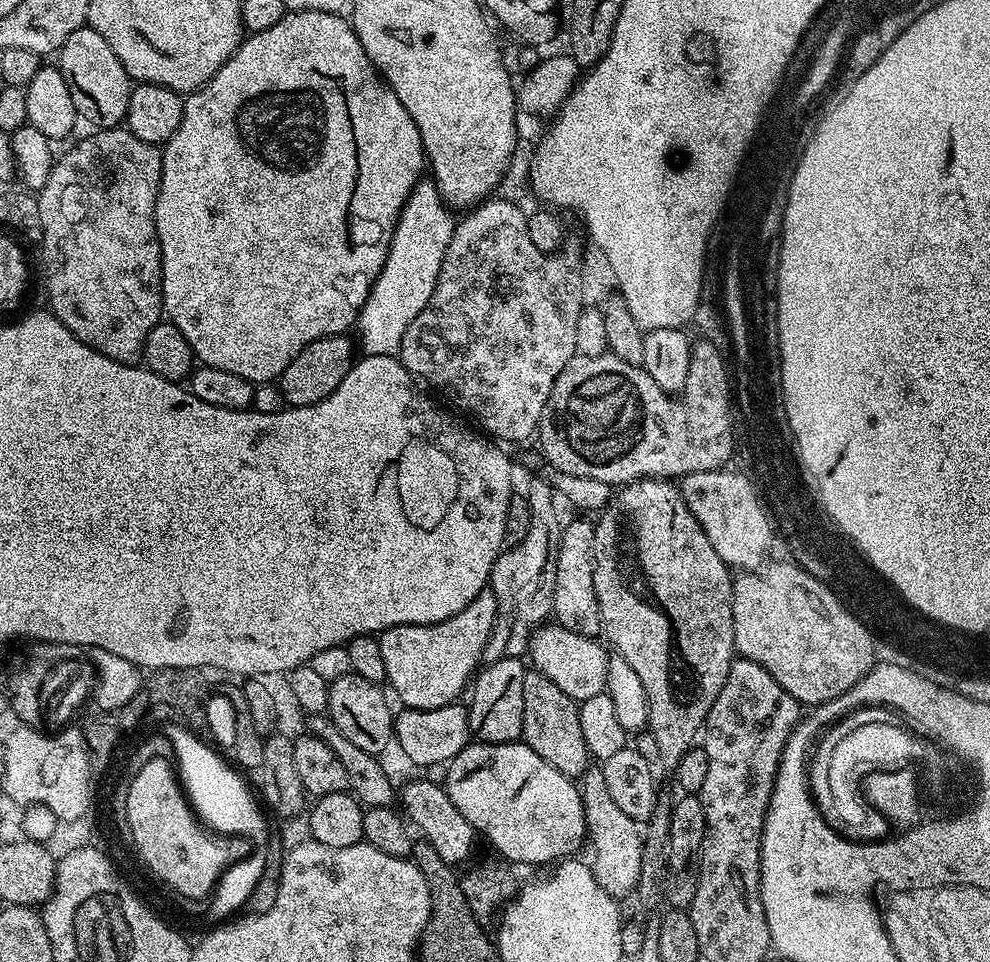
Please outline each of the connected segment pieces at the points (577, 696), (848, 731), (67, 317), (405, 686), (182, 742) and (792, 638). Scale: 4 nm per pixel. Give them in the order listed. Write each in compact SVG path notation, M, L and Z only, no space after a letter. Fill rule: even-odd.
M549 622L544 624L528 640L528 656L532 659L531 667L542 673L562 694L574 701L594 698L594 694L605 691L604 682L608 673L609 653L604 652L605 645L599 639L583 636L563 628L561 624Z
M860 706L849 711L846 716L837 720L815 741L814 746L822 746L824 752L824 768L816 770L826 778L814 778L814 766L807 765L807 782L811 789L811 797L820 811L820 816L838 833L846 830L854 834L854 841L873 843L883 839L882 820L878 813L865 811L861 807L860 799L856 800L856 778L865 769L873 768L874 764L893 764L912 756L915 751L917 737L903 728L903 723L895 724L892 721L893 713L883 706ZM870 828L872 832L858 832Z
M127 127L102 128L93 131L93 136L80 140L69 152L59 153L58 159L50 170L50 178L46 178L46 186L38 189L38 212L41 215L41 229L44 231L42 248L44 248L44 272L48 275L48 300L52 303L51 315L57 316L79 340L86 346L98 350L98 354L106 354L119 364L136 364L144 355L144 343L154 330L154 326L161 323L164 311L164 295L162 294L162 250L160 239L156 233L156 203L160 193L160 171L164 161L161 149L155 144L142 142Z
M485 590L479 592L458 614L437 624L396 624L385 628L378 639L386 668L384 680L387 687L396 691L405 709L417 708L425 712L453 703L460 684L452 679L459 668L464 676L473 673L478 658L481 659L484 643L492 632L495 617L496 599L491 590Z
M175 723L166 728L167 740L172 744L179 779L196 815L215 831L245 836L256 846L266 843L268 828L264 825L264 816L247 782L239 776L241 773L227 759L224 761L214 749L207 748L196 737L199 735L195 731L189 730L183 723Z
M795 562L772 564L757 576L737 575L732 581L732 622L736 652L743 659L752 660L765 668L804 706L823 704L836 696L842 696L874 664L873 633L869 625L861 621L831 587L812 576L807 567L801 567Z

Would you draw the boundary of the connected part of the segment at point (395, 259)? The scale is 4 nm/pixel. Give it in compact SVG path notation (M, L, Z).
M421 183L415 188L412 191L412 197L405 204L404 211L400 214L400 221L396 223L396 232L392 235L392 245L386 262L382 266L378 278L372 283L370 294L360 311L358 329L360 328L360 338L364 342L363 351L369 356L396 356L399 353L400 339L406 326L424 309L428 304L428 299L432 296L446 246L452 237L454 222L444 213L445 207L442 205L435 187L431 183L427 183Z

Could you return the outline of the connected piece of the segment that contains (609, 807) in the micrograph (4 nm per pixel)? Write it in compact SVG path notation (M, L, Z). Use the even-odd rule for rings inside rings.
M592 764L580 777L581 800L584 803L585 837L592 843L590 867L595 882L606 894L617 902L624 901L632 892L639 889L643 833L639 823L626 816L610 798L606 787L603 767Z

